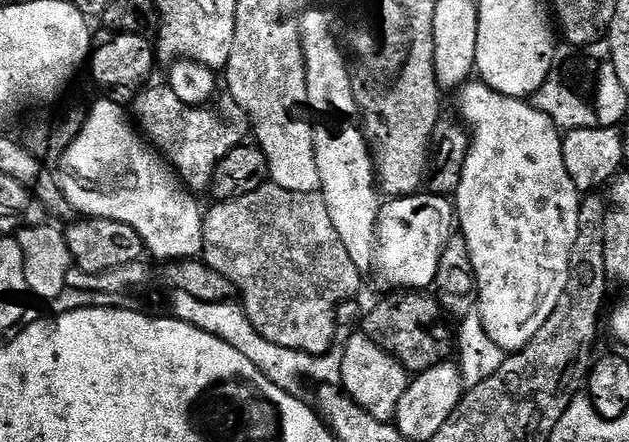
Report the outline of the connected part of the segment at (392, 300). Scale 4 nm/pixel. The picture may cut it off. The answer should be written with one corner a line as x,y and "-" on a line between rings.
396,291
391,295
363,314
363,336
387,351
409,374
425,373
430,367
445,364
449,360
448,329
440,322
442,312
435,296
428,291

